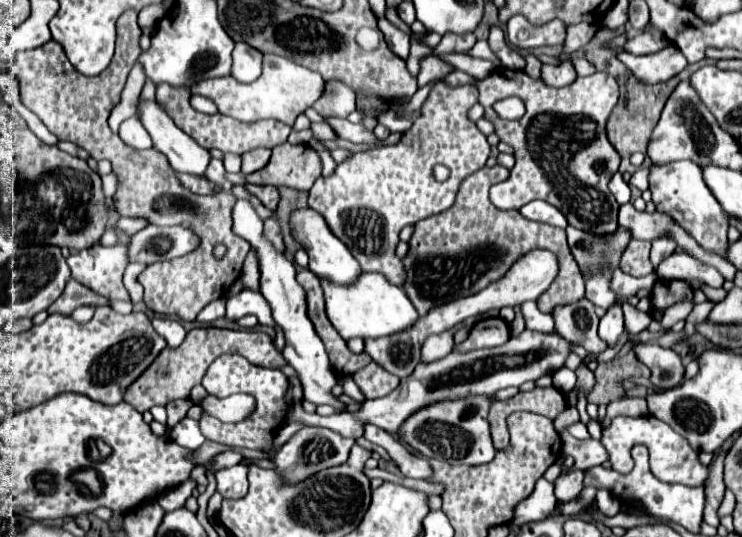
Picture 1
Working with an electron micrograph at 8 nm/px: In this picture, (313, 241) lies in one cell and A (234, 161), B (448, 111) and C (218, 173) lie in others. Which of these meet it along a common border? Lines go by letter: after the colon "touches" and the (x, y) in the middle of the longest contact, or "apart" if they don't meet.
A: apart
B: touches (338, 237)
C: apart

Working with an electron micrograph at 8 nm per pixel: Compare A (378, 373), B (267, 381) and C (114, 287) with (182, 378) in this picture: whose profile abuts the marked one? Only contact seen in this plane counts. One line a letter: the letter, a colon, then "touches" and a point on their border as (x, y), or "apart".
A: apart
B: touches (244, 358)
C: apart

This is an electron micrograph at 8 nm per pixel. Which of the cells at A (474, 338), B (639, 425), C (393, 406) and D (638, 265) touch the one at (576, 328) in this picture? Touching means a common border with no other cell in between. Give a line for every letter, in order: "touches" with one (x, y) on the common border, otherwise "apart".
A: apart
B: apart
C: touches (566, 337)
D: apart

